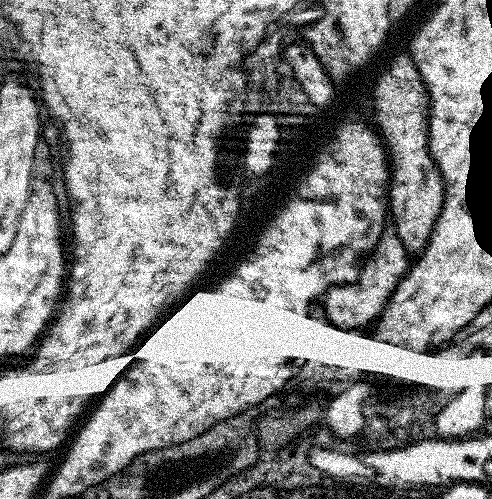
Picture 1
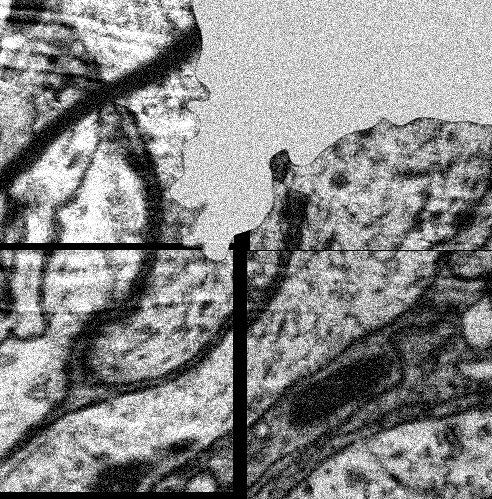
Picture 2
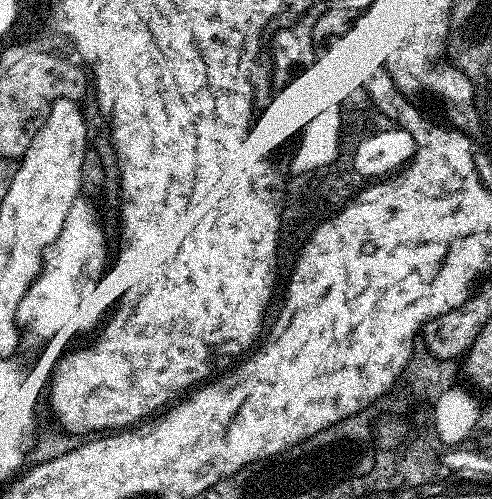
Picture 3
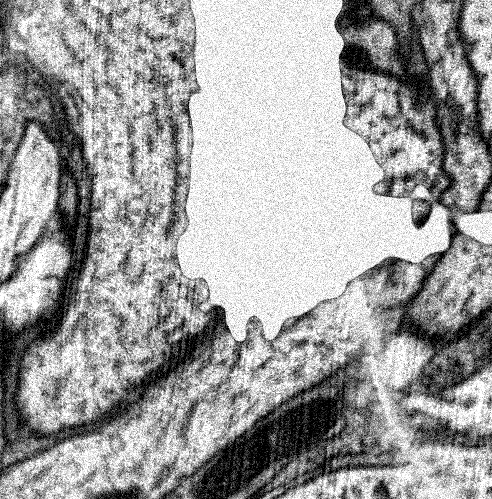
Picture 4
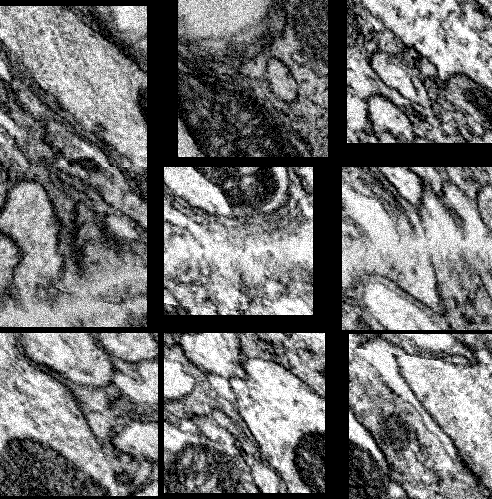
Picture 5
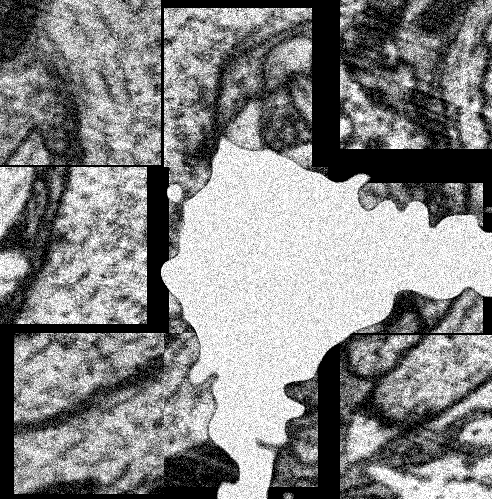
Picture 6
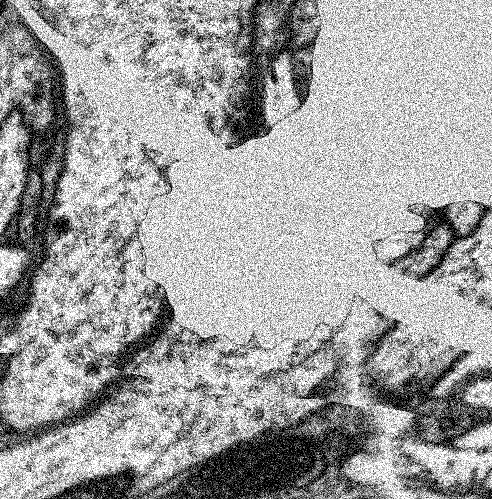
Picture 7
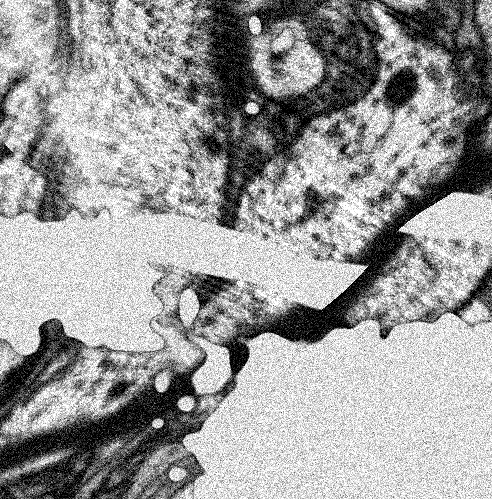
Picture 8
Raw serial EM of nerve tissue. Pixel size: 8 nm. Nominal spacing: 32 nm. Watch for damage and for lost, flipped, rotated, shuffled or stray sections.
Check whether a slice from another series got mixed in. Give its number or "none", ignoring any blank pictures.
5

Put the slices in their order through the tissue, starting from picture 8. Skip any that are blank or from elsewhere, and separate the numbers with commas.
8, 7, 6, 4, 3, 2, 1

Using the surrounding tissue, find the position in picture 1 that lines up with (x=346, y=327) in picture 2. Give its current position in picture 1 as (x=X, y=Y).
(x=213, y=407)

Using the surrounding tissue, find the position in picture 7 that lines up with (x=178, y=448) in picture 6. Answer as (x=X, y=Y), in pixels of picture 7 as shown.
(x=228, y=442)

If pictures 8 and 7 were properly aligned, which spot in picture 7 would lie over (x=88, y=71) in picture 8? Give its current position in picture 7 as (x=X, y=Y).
(x=89, y=145)

